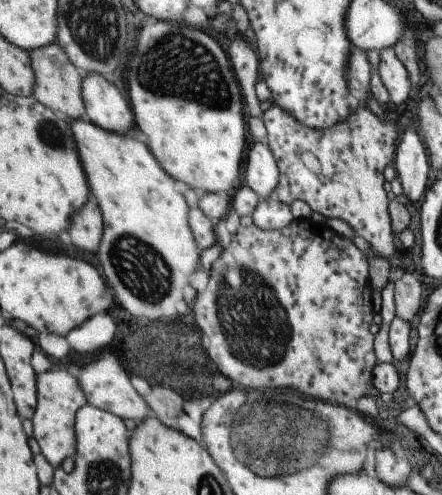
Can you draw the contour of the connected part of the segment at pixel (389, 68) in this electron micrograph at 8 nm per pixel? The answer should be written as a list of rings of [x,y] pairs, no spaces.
[[[383,48],[380,49],[379,54],[380,62],[377,69],[391,94],[391,106],[403,103],[409,97],[412,88],[409,73],[399,61],[396,49]]]

